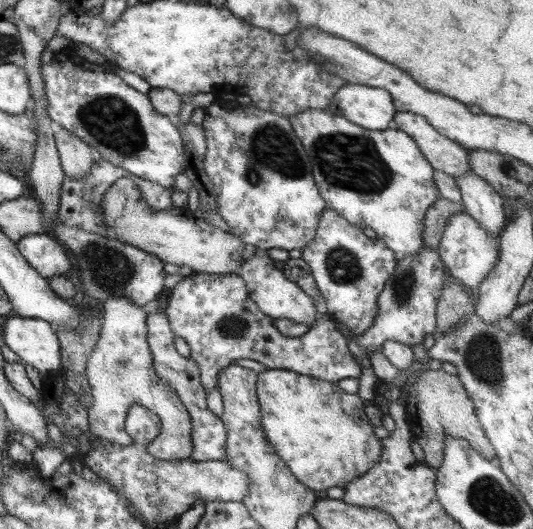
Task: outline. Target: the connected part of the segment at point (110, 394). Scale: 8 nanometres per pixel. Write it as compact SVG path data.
M110 297L103 304L104 323L101 325L100 337L85 366L93 399L92 406L87 408L92 435L118 446L132 445L132 437L124 431L124 419L132 405L142 405L160 417L162 428L159 436L148 443L146 449L158 459L188 459L193 452L190 412L182 405L182 400L178 399L172 386L162 382L154 370L154 358L147 341L148 308L122 297Z

